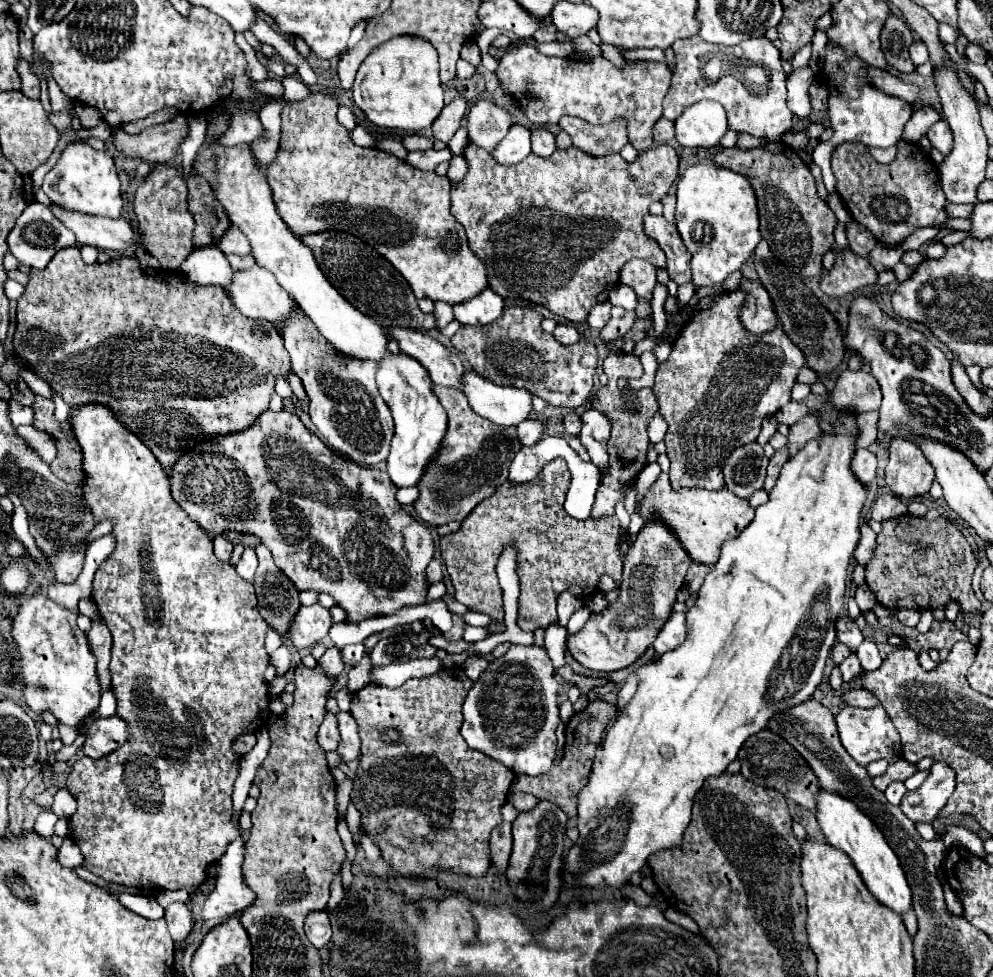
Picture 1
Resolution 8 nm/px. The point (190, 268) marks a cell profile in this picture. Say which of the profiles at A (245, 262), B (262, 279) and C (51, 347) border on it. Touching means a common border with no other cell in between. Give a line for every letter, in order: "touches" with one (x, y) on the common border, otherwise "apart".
A: touches (228, 261)
B: touches (230, 280)
C: touches (198, 283)

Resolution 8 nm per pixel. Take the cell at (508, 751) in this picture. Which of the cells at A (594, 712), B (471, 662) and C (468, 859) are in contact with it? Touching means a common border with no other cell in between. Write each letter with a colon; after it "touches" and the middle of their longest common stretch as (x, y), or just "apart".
A: touches (538, 775)
B: touches (481, 673)
C: touches (476, 749)

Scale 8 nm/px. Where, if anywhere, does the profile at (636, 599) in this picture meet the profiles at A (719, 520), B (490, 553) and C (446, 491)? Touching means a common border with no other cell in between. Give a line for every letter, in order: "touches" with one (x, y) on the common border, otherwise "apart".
A: touches (674, 532)
B: touches (622, 568)
C: apart

